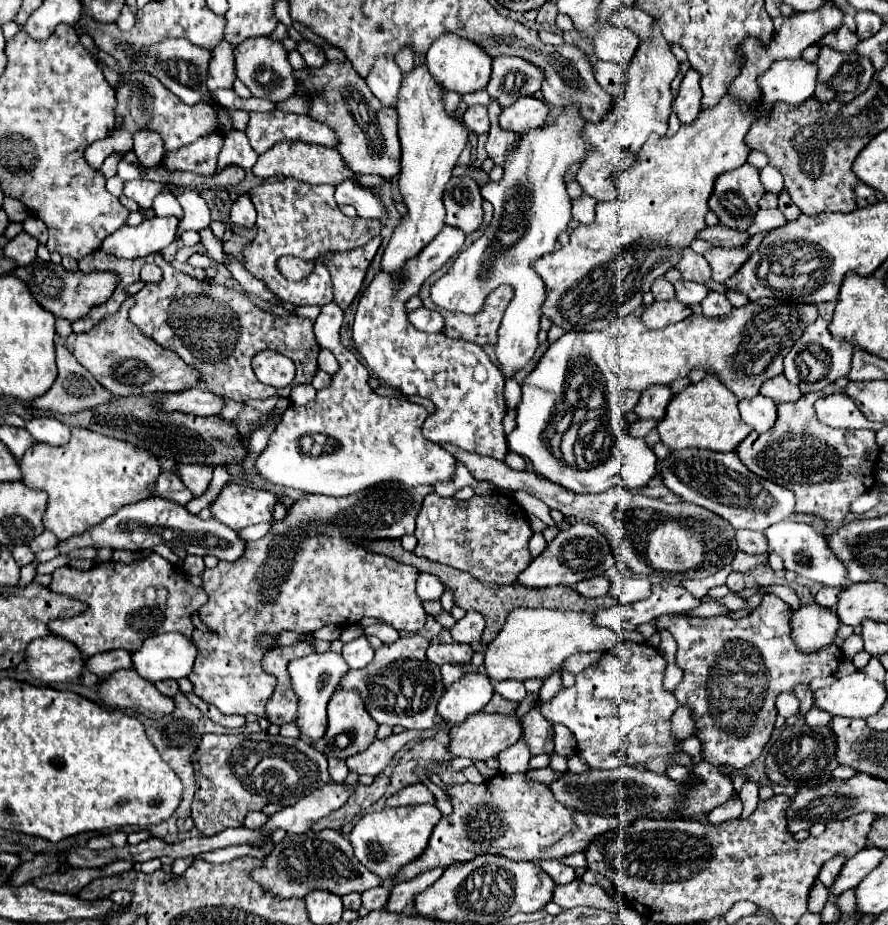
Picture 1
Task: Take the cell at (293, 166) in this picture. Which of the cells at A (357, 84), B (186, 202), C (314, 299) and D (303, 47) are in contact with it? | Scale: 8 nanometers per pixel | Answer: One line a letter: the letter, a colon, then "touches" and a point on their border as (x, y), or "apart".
A: touches (342, 161)
B: apart
C: touches (311, 183)
D: apart

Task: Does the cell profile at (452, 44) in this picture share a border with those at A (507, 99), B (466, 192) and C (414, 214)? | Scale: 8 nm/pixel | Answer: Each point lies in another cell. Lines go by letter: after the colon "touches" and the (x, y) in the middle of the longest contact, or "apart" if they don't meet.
A: touches (490, 73)
B: apart
C: touches (434, 78)

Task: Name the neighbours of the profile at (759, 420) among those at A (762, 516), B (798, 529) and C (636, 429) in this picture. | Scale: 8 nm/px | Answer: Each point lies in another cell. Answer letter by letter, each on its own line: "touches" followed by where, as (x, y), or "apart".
A: apart
B: apart
C: apart

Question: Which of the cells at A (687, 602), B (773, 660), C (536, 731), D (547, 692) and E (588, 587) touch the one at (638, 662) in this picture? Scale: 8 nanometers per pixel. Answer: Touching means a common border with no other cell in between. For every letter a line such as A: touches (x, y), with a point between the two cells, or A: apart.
A: touches (633, 640)
B: touches (676, 699)
C: touches (544, 716)
D: touches (552, 698)
E: apart

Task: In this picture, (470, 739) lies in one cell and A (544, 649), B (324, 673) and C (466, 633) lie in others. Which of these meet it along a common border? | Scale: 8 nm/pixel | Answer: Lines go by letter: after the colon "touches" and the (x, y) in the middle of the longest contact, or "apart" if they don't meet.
A: apart
B: apart
C: apart

